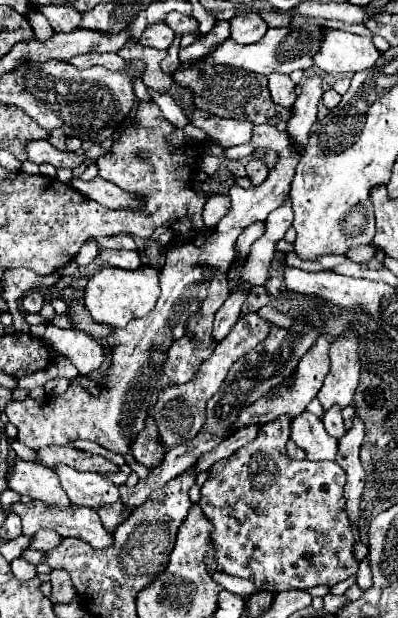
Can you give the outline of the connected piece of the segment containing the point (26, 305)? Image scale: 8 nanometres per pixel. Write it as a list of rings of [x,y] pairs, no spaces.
[[[31,291],[21,300],[25,312],[39,312],[41,304],[43,304],[43,294],[39,291]]]

